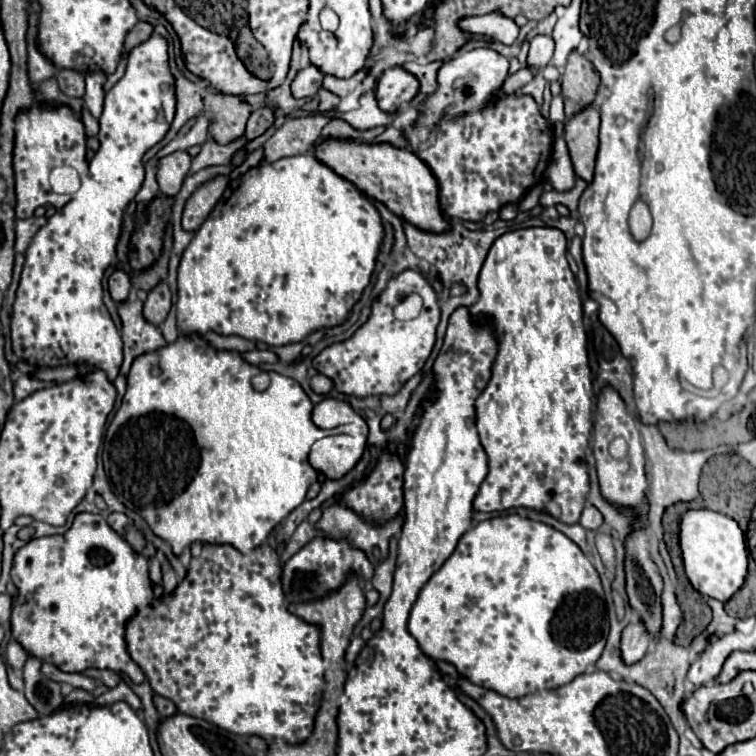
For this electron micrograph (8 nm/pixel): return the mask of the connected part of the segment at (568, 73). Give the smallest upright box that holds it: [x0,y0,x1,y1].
[561,51,599,117]

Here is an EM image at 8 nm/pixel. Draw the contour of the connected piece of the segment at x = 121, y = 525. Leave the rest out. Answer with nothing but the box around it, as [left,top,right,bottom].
[107,513,127,533]

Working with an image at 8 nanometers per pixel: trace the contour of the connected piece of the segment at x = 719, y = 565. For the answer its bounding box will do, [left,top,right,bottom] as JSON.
[679,509,747,601]

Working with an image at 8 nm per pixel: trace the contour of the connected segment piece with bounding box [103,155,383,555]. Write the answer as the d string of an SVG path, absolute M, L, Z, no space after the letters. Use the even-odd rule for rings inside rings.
M313 155L283 157L275 163L263 163L263 165L249 169L247 173L241 175L241 183L237 177L235 181L231 181L227 185L223 197L217 201L217 205L213 207L213 211L209 213L209 217L205 219L201 229L195 231L195 237L191 239L189 247L185 249L185 253L181 257L181 265L179 265L177 327L179 327L181 335L173 343L169 343L161 349L143 353L141 357L137 357L133 361L131 371L127 375L125 397L123 397L121 407L117 409L115 417L111 419L107 433L105 433L105 439L103 439L103 467L105 467L107 477L111 481L113 493L117 495L117 499L125 507L139 513L149 523L153 533L157 537L165 539L173 547L175 555L181 555L183 547L189 547L193 541L217 543L217 545L229 543L229 545L237 547L241 553L249 553L251 549L261 545L267 539L267 535L273 531L273 527L279 525L295 507L299 507L305 501L309 485L313 481L317 481L318 472L309 463L311 445L317 439L331 435L327 431L332 431L332 434L348 433L348 425L341 425L332 430L319 429L311 419L311 413L313 413L311 399L301 389L301 385L291 377L285 377L285 375L271 371L269 373L271 375L269 387L265 391L257 391L251 385L251 377L255 377L259 373L259 367L253 367L251 363L247 363L241 357L241 353L237 353L237 351L219 351L219 349L211 347L203 339L203 335L199 335L199 333L207 333L207 329L209 329L209 331L215 331L221 335L239 335L239 337L245 337L251 341L263 341L263 343L275 347L275 345L303 341L315 329L335 327L335 325L343 323L349 317L351 307L359 301L363 289L369 285L371 273L375 269L375 257L379 251L381 237L383 237L381 217L379 217L377 209L373 207L373 203L351 181L339 177L333 169L329 169L325 163L321 163ZM153 365L157 365L161 369L159 375L151 373Z

